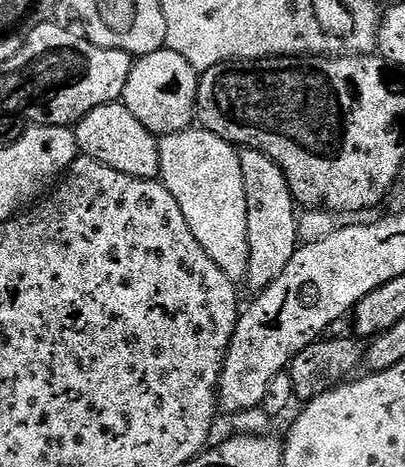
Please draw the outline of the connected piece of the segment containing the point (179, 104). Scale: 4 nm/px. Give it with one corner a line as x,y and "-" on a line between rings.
170,50
138,57
123,91
122,103
151,132
185,132
196,123
195,103
199,100
199,76
200,73
188,60

